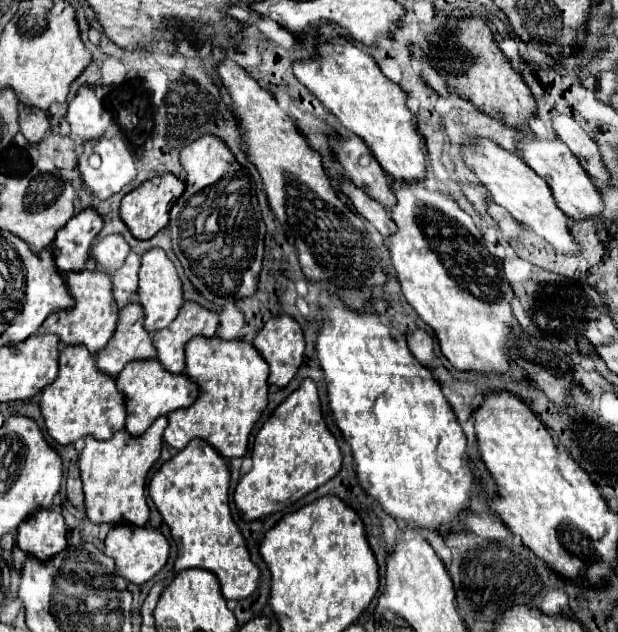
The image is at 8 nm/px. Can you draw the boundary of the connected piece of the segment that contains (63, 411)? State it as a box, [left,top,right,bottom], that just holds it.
[40,346,126,446]

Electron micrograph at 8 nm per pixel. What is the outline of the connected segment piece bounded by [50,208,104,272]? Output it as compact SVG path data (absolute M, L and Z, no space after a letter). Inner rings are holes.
M88 208L76 214L64 228L60 228L50 246L56 268L60 272L82 270L90 256L90 244L102 226L104 222L98 212Z

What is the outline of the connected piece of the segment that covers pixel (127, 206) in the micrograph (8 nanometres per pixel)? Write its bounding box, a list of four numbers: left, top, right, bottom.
[120,174,184,240]

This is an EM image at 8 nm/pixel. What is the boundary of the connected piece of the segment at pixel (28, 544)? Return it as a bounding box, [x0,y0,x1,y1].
[16,510,68,562]

